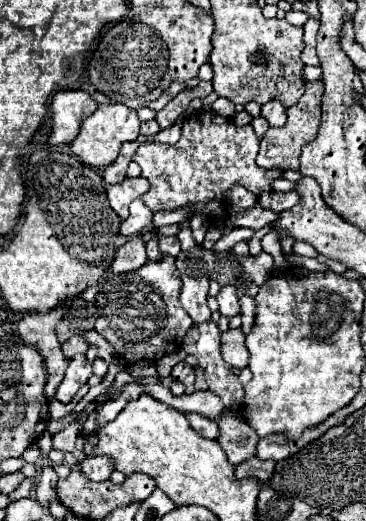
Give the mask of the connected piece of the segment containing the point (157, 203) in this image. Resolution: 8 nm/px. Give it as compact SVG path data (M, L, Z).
M208 110L188 116L182 124L182 136L176 146L166 144L142 144L134 162L142 168L142 176L150 182L150 190L142 196L142 202L152 210L180 210L188 208L194 214L204 216L208 222L218 222L226 216L228 192L234 184L244 186L254 196L262 192L274 192L272 180L282 178L284 172L264 170L256 164L258 136L252 126L236 126L232 120Z

